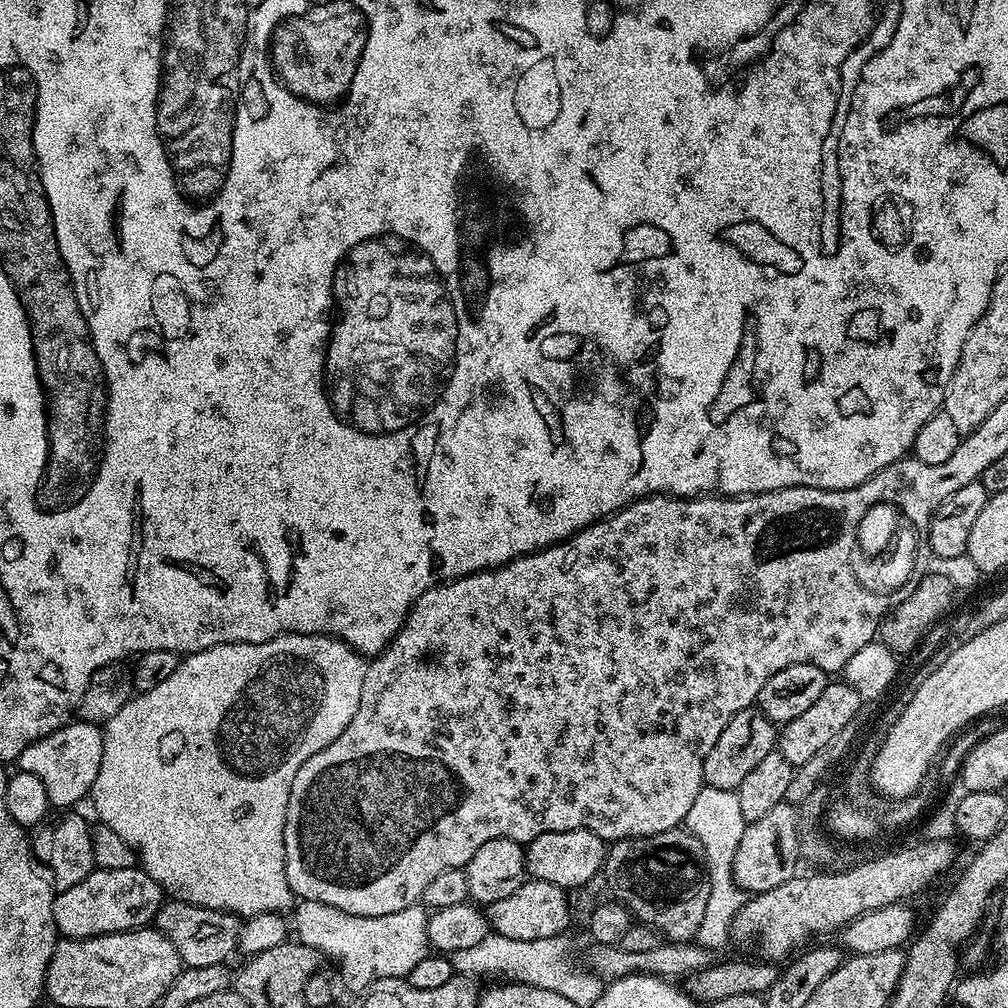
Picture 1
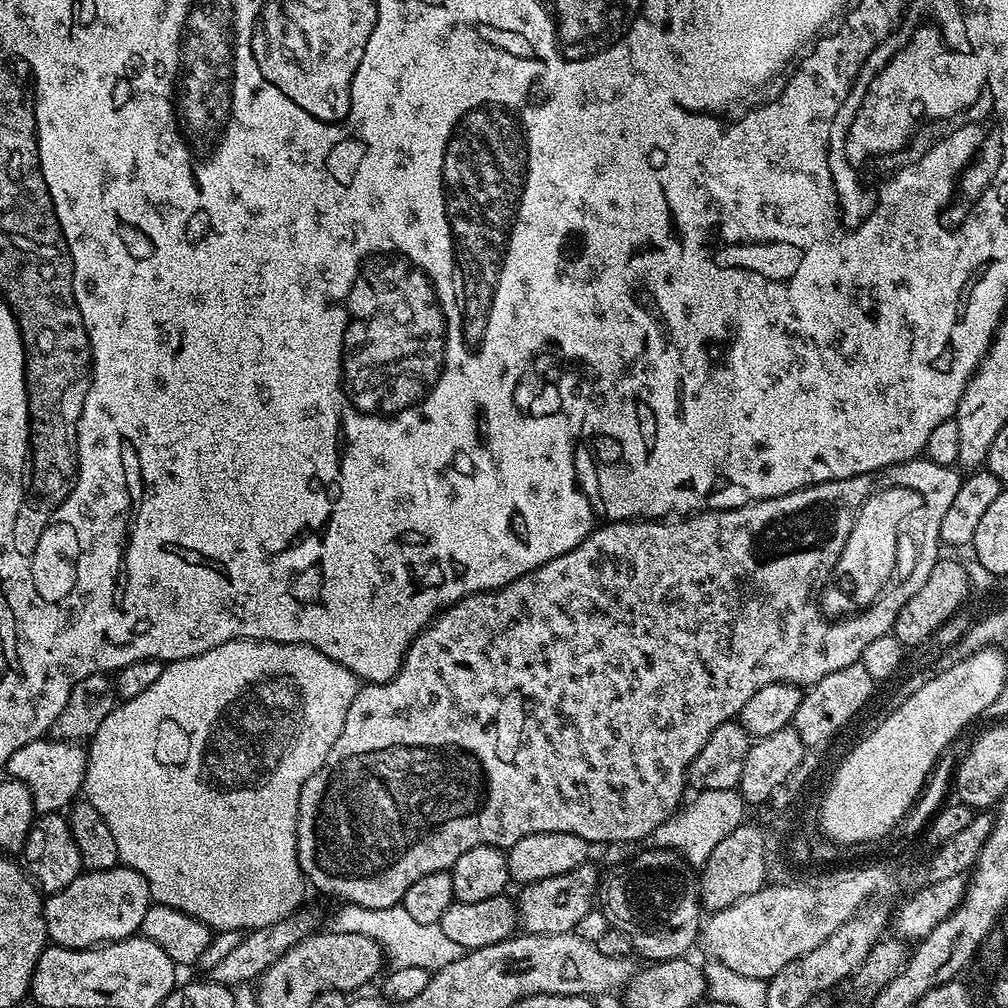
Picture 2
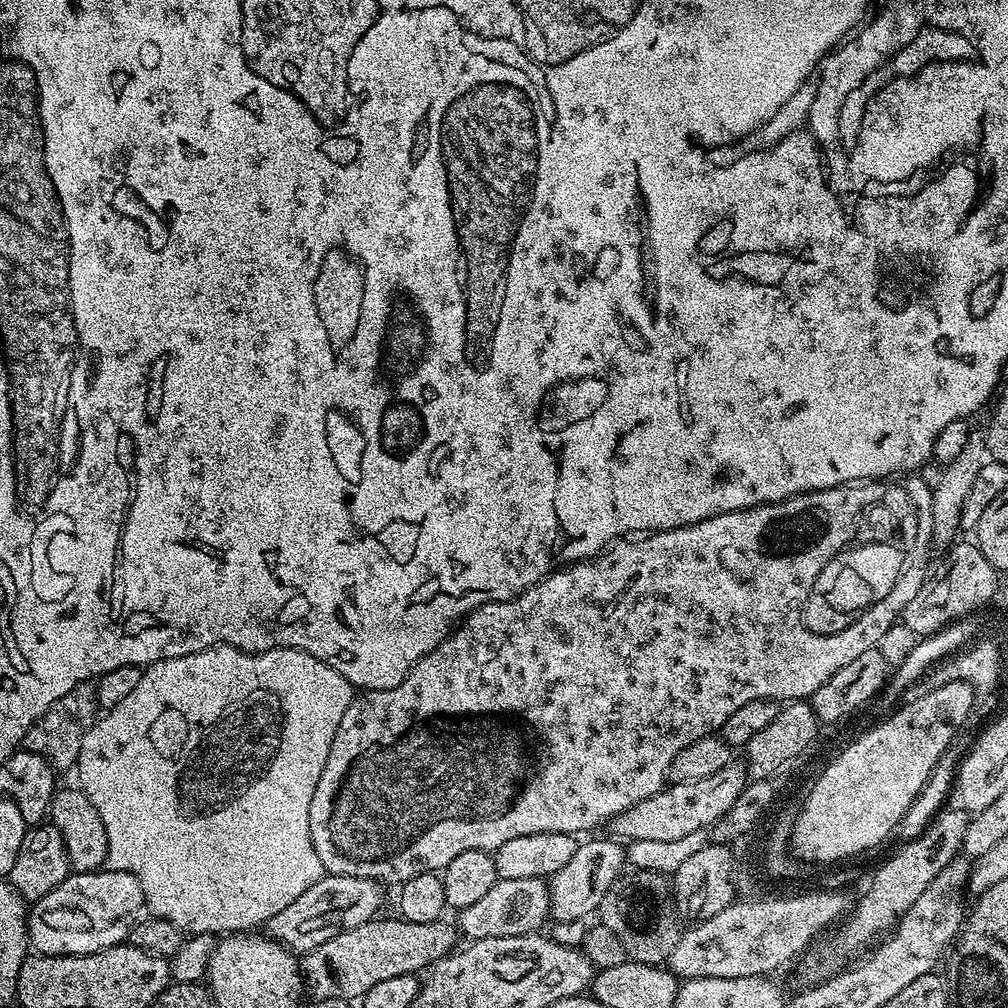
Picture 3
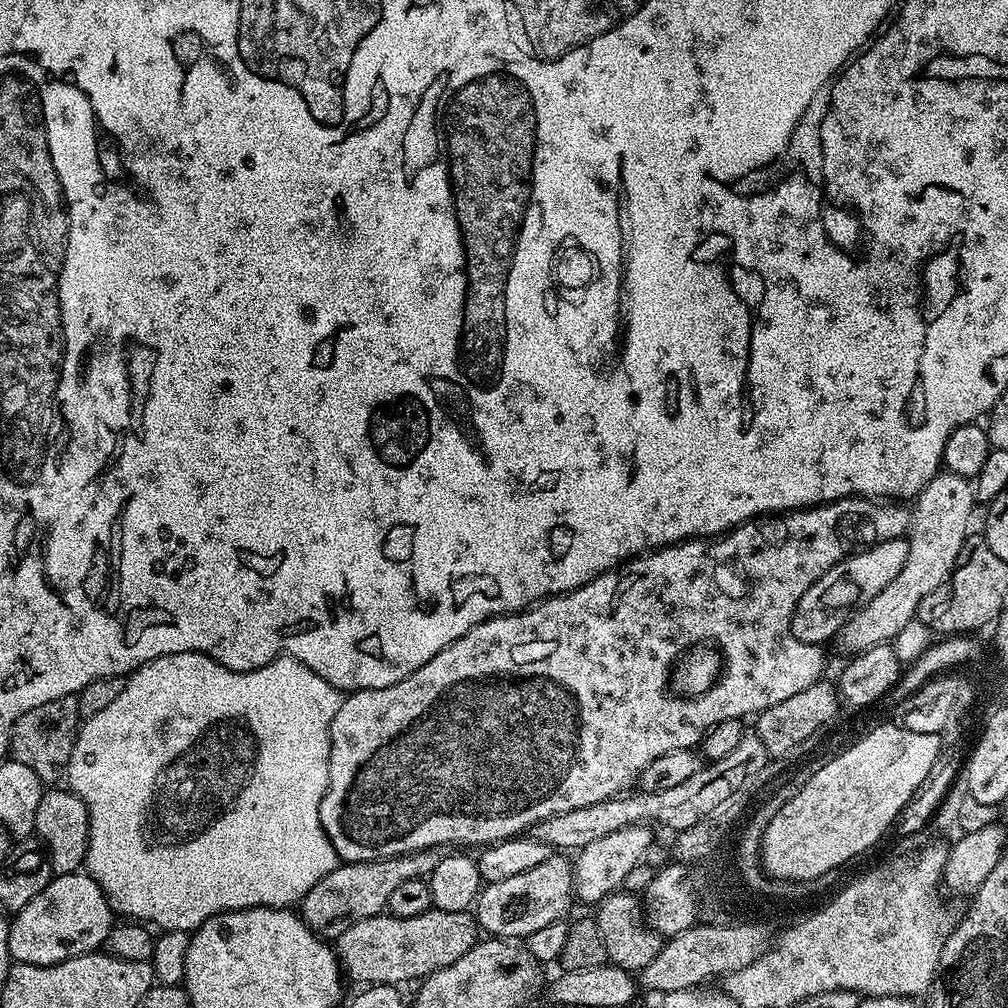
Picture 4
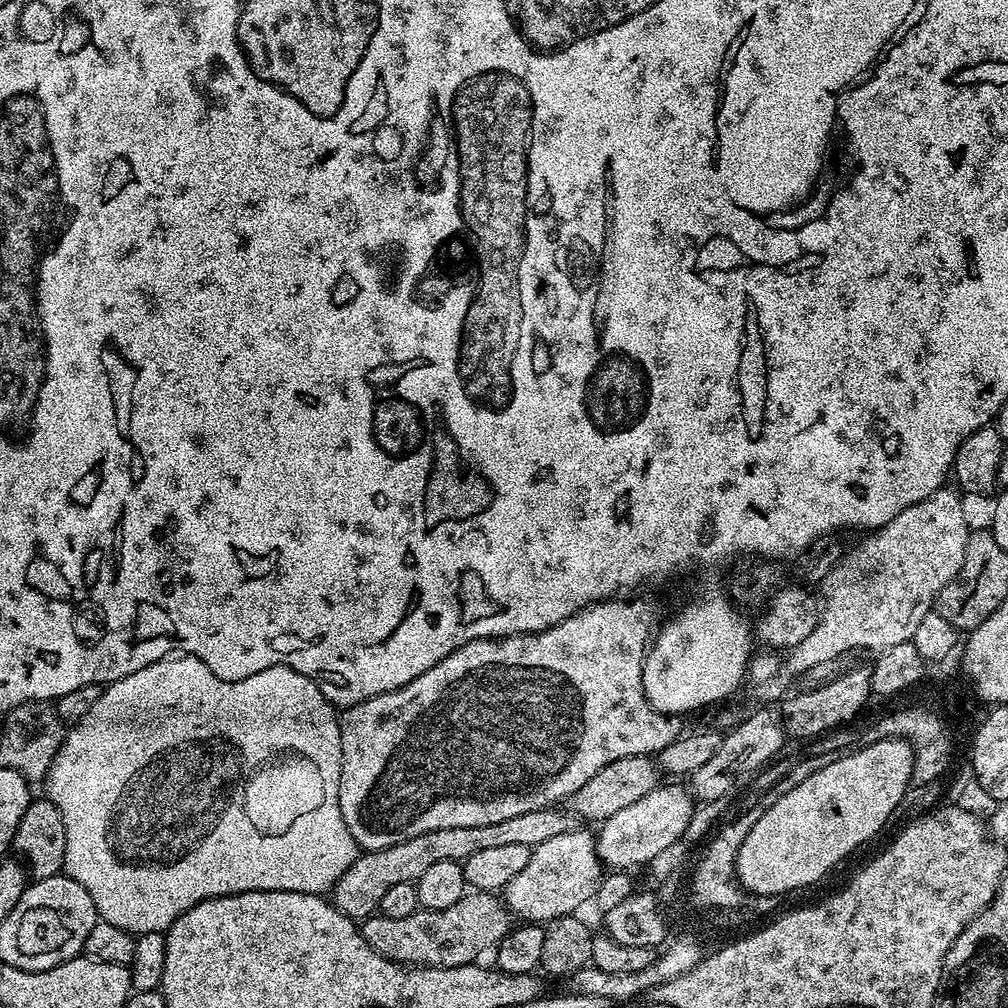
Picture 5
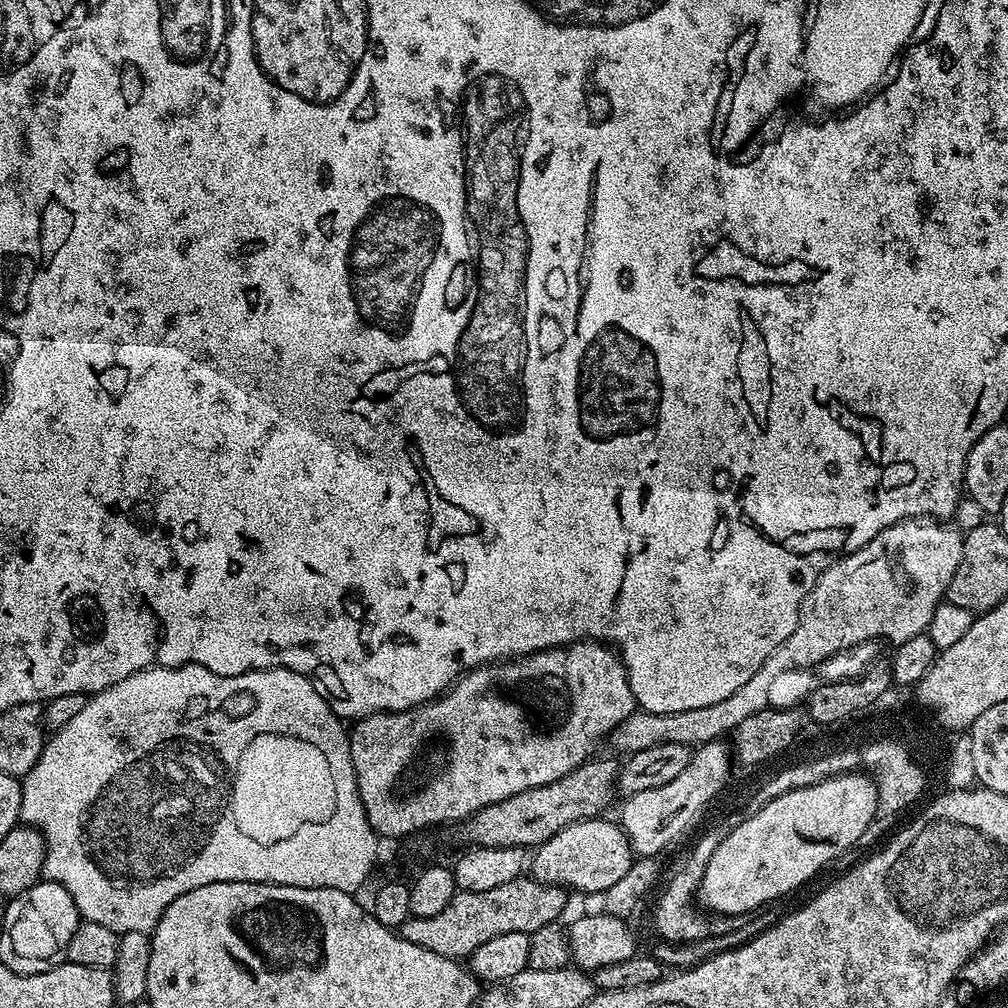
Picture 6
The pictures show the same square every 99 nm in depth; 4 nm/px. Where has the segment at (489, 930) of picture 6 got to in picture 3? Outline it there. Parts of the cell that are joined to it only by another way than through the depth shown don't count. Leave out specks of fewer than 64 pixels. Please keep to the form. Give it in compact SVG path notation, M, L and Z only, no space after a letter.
M399 918L367 920L362 926L354 926L322 942L322 946L318 946L303 957L302 971L307 995L312 995L313 1001L338 997L351 1002L359 1001L360 997L366 994L366 990L370 990L370 986L375 986L377 982L383 982L386 978L398 978L400 972L415 973L416 968L427 969L437 960L443 960L455 949L456 936L458 937L455 927L451 927L446 920L434 923L406 922Z

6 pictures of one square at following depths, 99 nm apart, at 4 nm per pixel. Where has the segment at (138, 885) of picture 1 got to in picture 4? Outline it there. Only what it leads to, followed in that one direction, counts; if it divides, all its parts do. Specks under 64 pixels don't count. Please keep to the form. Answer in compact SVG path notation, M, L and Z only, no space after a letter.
M87 871L53 876L52 880L22 911L11 917L8 949L21 964L57 964L69 956L97 951L114 927L114 913L108 895Z

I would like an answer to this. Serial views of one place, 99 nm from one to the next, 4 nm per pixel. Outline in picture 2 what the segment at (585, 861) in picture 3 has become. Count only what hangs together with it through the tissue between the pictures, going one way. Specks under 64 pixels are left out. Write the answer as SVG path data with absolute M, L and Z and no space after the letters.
M592 862L578 865L574 870L566 874L558 874L550 878L542 878L533 884L525 884L519 889L518 895L518 924L525 933L534 934L562 934L571 932L578 926L578 922L589 910L594 907L595 898L598 896L598 884L596 888L596 868Z

